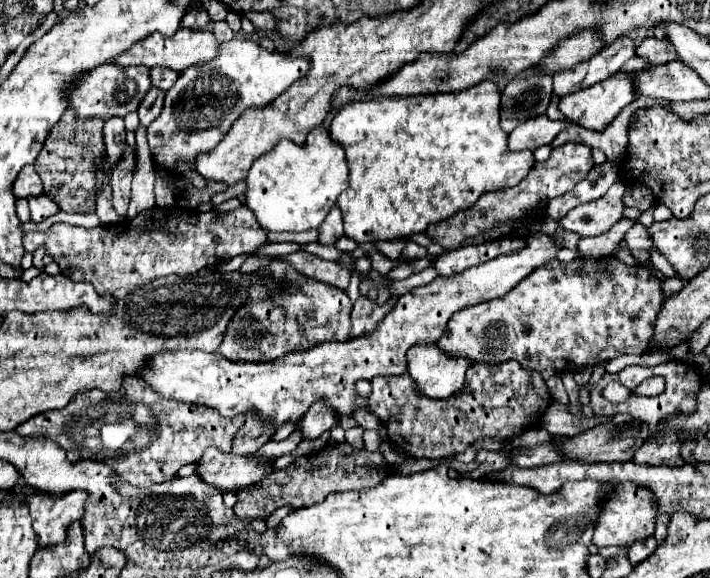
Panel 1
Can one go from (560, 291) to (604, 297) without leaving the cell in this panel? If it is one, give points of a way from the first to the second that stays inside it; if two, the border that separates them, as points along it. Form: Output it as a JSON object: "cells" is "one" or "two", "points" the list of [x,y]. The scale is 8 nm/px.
{"cells":"one","points":[[592,303]]}

